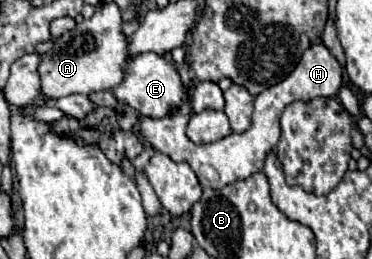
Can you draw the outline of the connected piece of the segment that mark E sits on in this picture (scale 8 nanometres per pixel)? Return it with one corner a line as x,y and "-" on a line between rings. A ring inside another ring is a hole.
147,52
145,56
135,56
129,60
123,82
109,92
119,100
119,104
133,108
137,114
147,118
161,118
167,116
171,108
179,106
183,98
183,84
173,64
169,64
163,56
153,56
153,52

